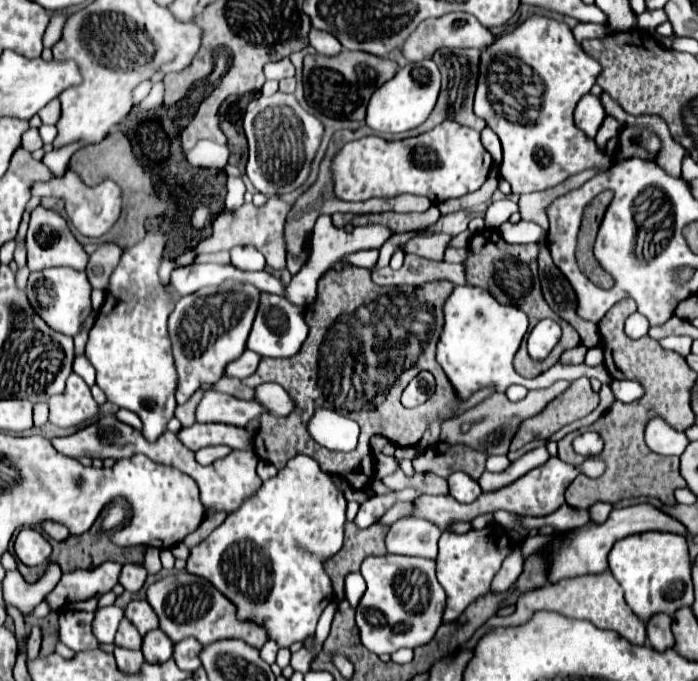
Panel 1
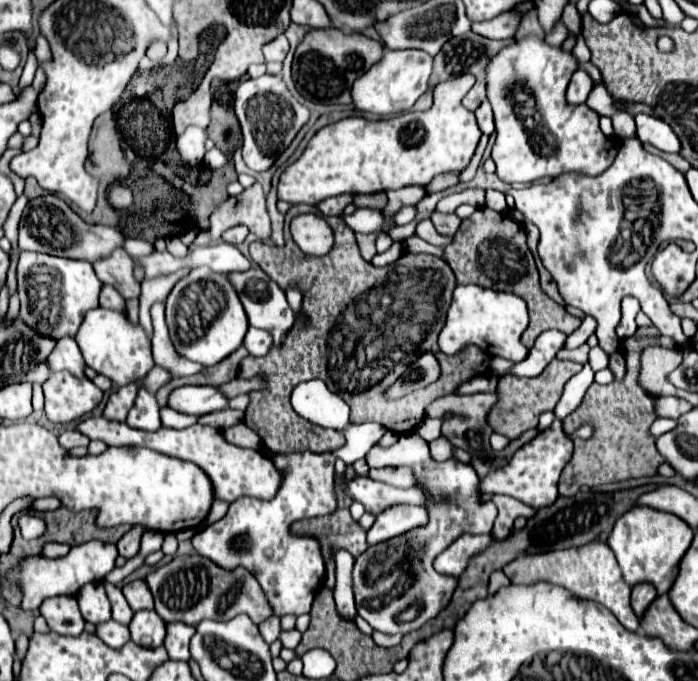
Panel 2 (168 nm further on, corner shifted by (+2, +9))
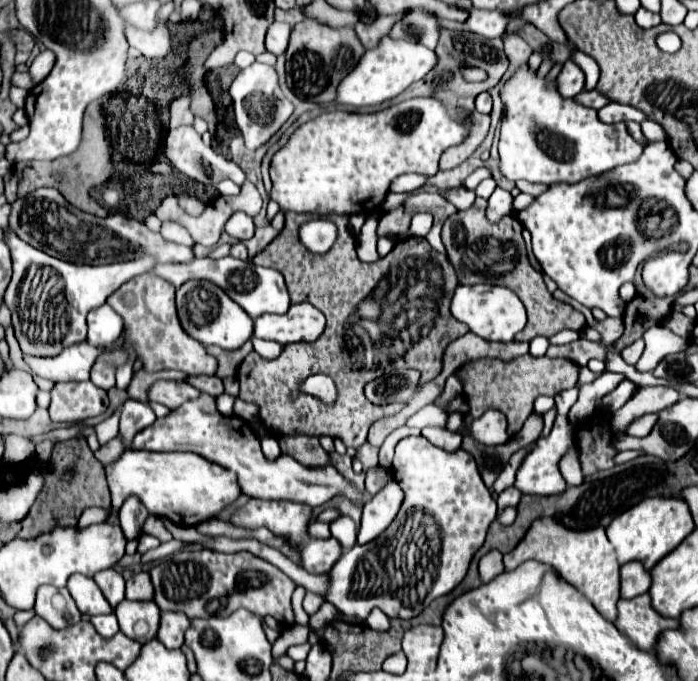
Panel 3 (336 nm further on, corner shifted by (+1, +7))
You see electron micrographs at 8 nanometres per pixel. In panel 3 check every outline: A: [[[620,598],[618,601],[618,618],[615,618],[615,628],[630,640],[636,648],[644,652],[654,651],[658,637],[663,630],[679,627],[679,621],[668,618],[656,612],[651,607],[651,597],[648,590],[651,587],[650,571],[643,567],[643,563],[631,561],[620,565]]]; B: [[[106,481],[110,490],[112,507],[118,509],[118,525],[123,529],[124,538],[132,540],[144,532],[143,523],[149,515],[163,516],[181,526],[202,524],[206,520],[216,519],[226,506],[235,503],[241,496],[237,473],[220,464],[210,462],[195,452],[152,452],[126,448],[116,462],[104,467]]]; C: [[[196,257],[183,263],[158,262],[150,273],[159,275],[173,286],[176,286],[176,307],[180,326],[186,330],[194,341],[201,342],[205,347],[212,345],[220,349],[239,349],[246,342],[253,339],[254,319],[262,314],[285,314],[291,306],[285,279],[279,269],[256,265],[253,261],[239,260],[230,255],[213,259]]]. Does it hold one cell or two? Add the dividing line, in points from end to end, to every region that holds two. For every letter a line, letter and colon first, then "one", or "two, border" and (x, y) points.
A: two, border (647, 593), (639, 593), (630, 598), (620, 598)
B: two, border (119, 509), (133, 495), (144, 505), (150, 514)
C: two, border (176, 289), (189, 279), (212, 281), (253, 319)

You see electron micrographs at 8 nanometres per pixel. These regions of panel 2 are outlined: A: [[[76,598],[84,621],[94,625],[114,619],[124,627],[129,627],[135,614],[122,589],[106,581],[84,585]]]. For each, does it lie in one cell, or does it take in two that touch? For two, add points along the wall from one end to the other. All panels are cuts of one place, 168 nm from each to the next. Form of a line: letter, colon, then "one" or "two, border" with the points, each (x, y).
A: two, border (103, 582), (108, 600), (112, 618)

